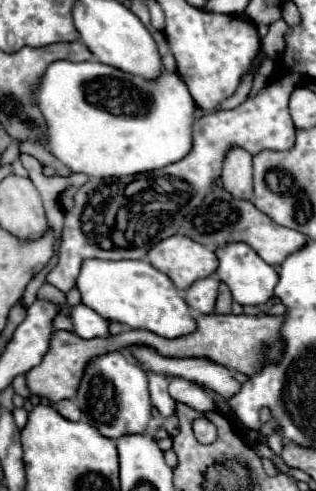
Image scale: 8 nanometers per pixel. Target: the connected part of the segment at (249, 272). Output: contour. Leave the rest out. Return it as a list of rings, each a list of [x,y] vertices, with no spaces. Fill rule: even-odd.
[[[229,243],[223,249],[215,249],[217,259],[219,259],[219,269],[217,275],[223,283],[229,285],[233,299],[239,305],[265,305],[273,297],[273,289],[279,281],[279,275],[273,265],[265,263],[249,245],[245,243]]]

